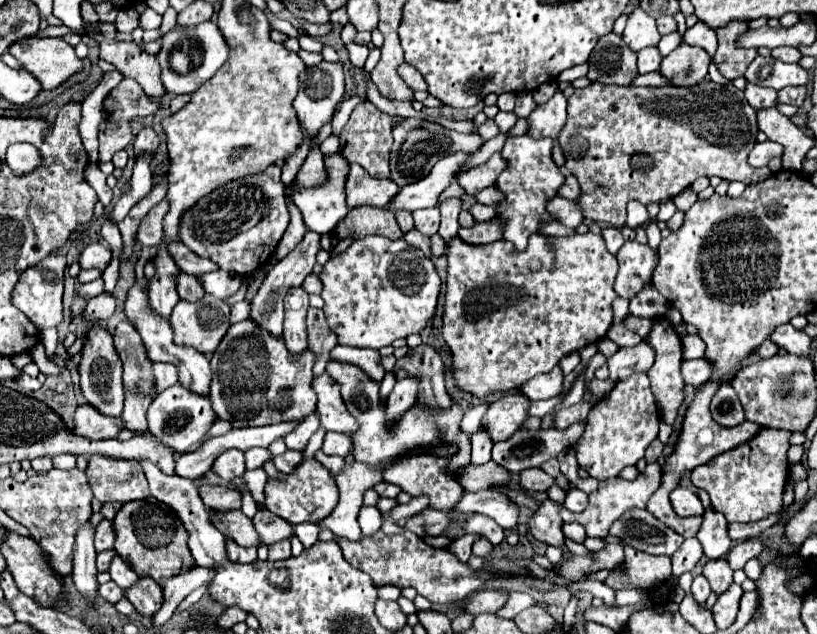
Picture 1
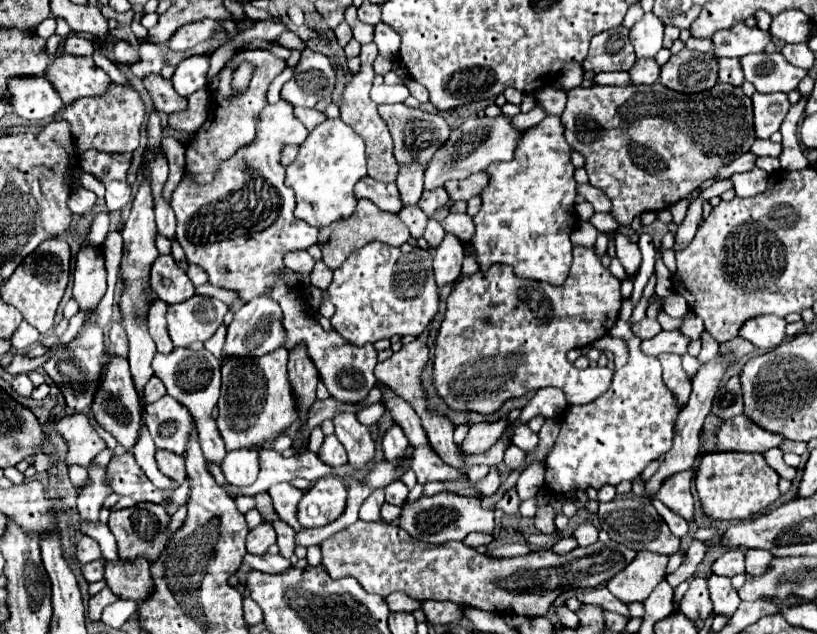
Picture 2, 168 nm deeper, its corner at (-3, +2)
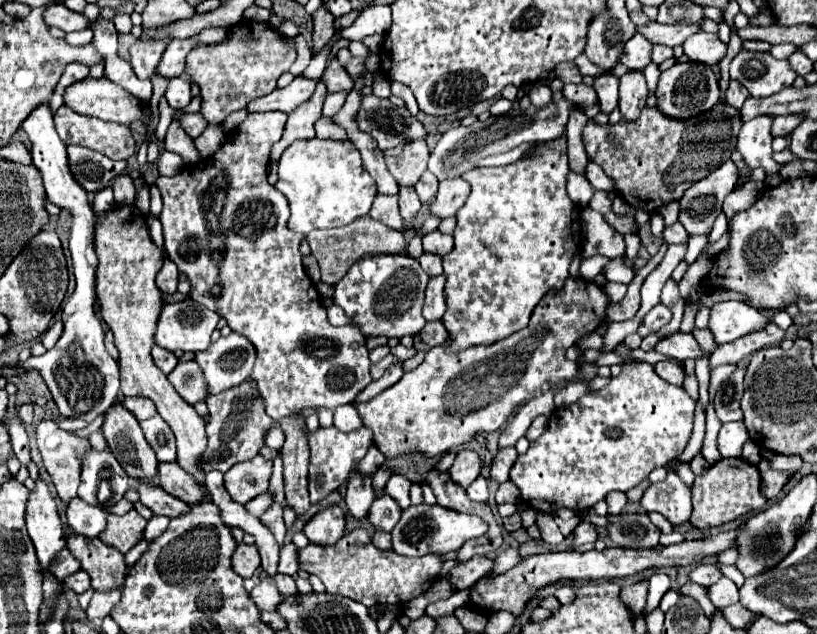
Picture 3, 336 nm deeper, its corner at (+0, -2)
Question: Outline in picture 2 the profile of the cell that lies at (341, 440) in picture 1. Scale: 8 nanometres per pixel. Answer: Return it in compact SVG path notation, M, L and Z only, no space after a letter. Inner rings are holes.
M326 435L324 443L322 443L320 451L318 451L318 457L320 457L320 461L324 461L330 467L338 467L338 465L348 463L346 449L334 435Z

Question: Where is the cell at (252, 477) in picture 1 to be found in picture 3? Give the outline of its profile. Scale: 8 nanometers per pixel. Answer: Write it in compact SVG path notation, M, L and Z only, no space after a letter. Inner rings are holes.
M153 515L145 527L145 539L157 539L169 525L169 517L161 517L161 515Z

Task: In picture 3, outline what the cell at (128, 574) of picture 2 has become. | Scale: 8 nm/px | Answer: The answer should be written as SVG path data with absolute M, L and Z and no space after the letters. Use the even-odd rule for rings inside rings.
M71 531L67 547L81 561L81 569L89 573L91 587L95 591L107 593L113 589L121 589L129 573L125 555L117 553L117 549L107 547L101 539L87 539Z

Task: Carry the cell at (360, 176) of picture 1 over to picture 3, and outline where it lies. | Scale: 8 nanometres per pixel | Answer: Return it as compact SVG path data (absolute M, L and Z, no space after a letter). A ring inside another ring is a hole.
M377 193L369 215L373 219L385 223L387 227L393 227L393 229L401 229L401 225L403 225L401 215L399 215L399 207L397 207L397 195L381 195L381 193Z

